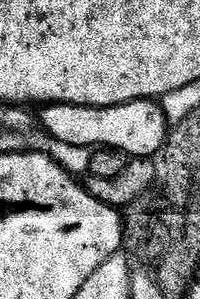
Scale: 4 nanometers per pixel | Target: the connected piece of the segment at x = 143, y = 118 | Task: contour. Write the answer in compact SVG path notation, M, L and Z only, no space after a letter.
M152 99L126 102L115 106L79 106L50 103L42 110L42 129L65 144L73 146L111 146L129 155L128 157L154 157L158 155L169 133L169 123L160 103Z

